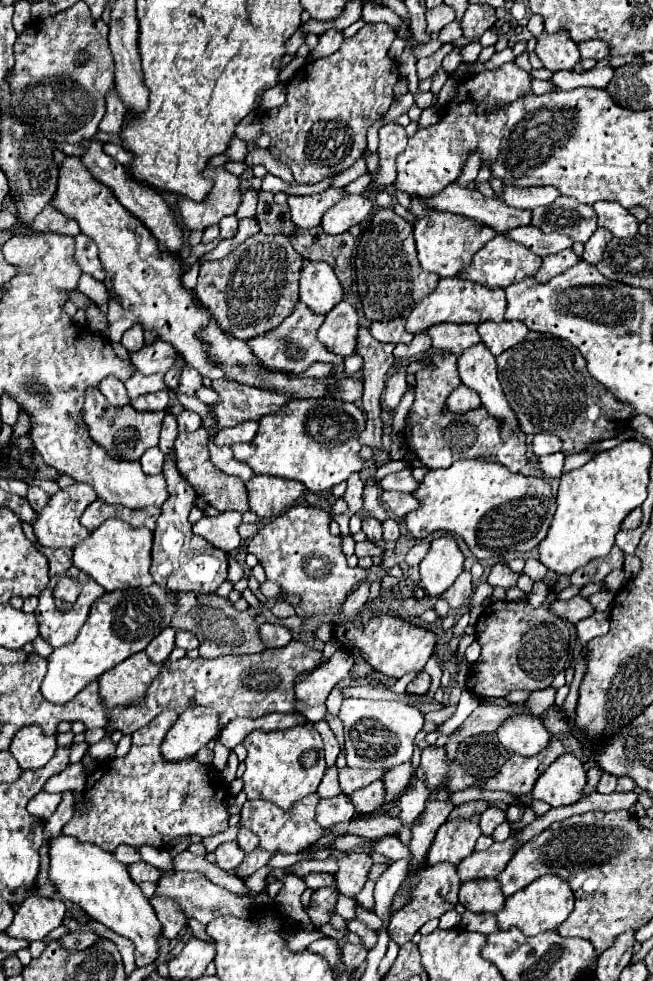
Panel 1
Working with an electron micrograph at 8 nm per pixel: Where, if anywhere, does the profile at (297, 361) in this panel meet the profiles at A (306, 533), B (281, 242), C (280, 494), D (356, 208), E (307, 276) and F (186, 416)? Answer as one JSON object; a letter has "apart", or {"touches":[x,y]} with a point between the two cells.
{"A":"apart","B":{"touches":[276,326]},"C":"apart","D":"apart","E":{"touches":[310,308]},"F":"apart"}

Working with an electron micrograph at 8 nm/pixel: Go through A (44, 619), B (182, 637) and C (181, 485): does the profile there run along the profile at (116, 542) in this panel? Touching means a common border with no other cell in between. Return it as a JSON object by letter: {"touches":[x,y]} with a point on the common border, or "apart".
{"A":{"touches":[89,576]},"B":"apart","C":{"touches":[150,558]}}

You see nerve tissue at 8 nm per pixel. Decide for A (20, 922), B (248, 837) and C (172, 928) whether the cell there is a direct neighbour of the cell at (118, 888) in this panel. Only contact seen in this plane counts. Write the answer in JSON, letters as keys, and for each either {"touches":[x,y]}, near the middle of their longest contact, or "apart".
{"A":{"touches":[61,899]},"B":"apart","C":{"touches":[157,916]}}

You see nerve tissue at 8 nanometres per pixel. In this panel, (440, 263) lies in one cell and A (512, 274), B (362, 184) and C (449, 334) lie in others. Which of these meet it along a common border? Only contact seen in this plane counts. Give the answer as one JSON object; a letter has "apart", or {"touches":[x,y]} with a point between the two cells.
{"A":{"touches":[474,254]},"B":"apart","C":"apart"}

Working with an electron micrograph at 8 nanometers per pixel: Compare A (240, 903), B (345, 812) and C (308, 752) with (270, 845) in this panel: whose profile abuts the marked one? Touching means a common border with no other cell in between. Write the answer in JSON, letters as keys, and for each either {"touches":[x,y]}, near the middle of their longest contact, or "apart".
{"A":"apart","B":{"touches":[314,815]},"C":{"touches":[280,806]}}

